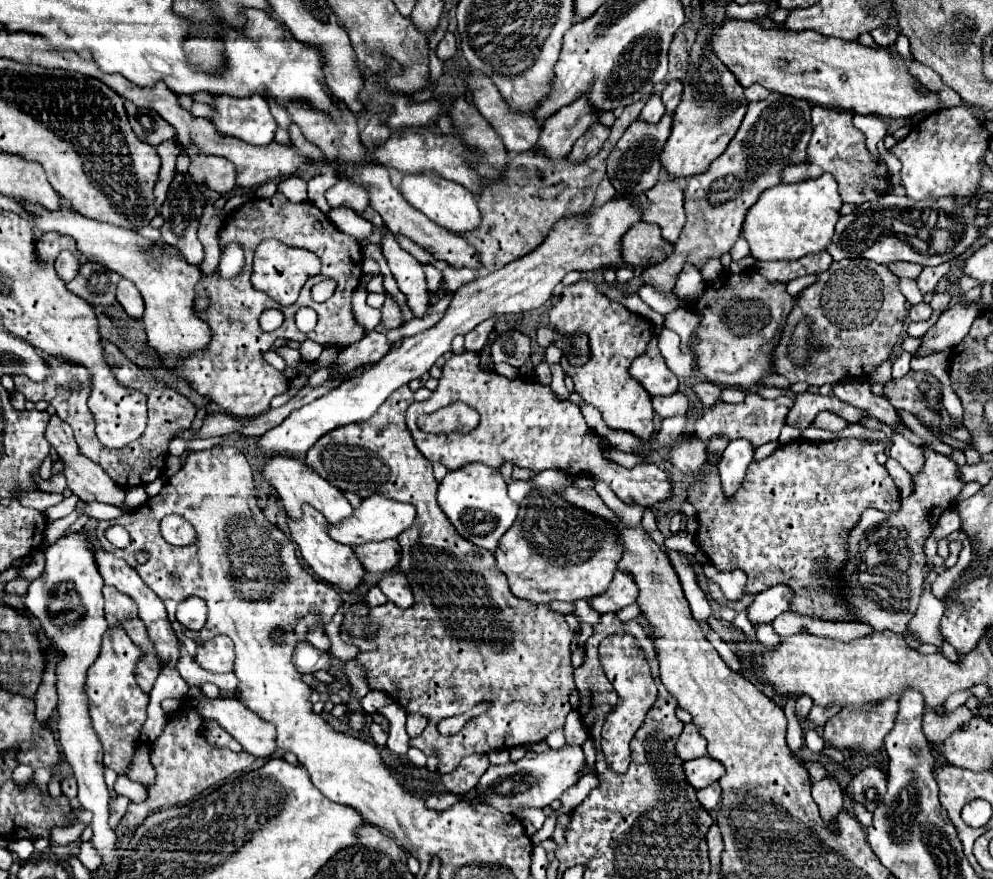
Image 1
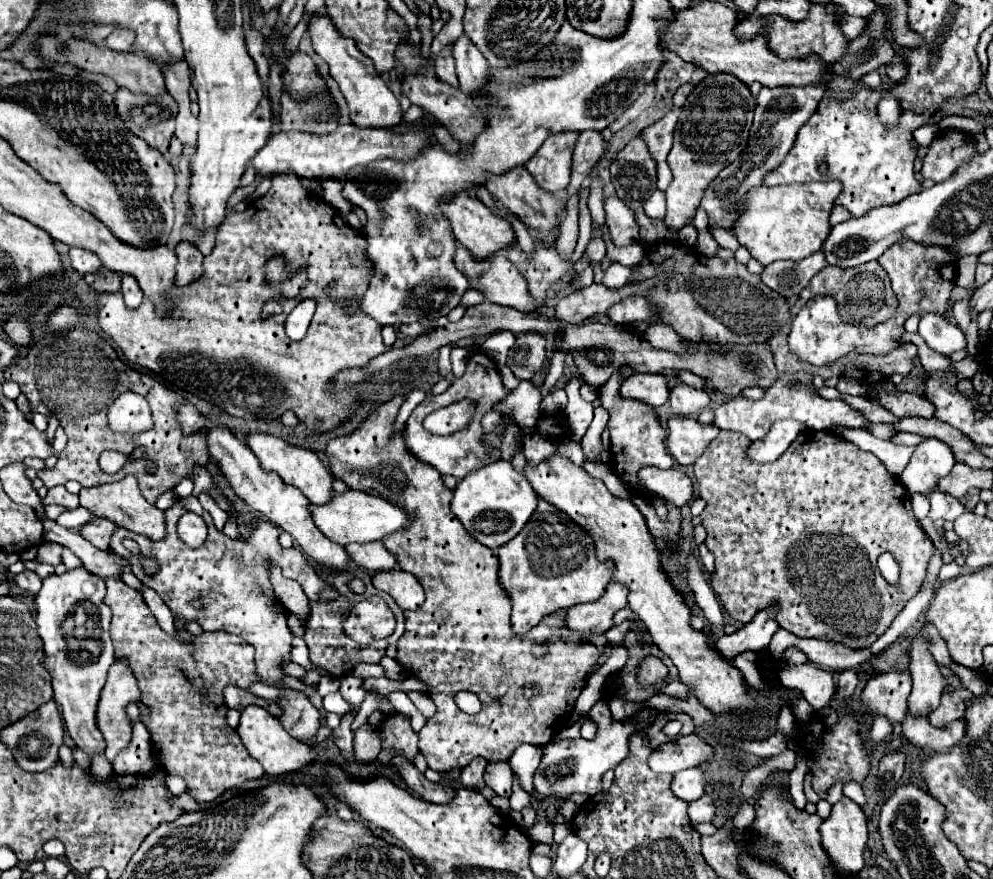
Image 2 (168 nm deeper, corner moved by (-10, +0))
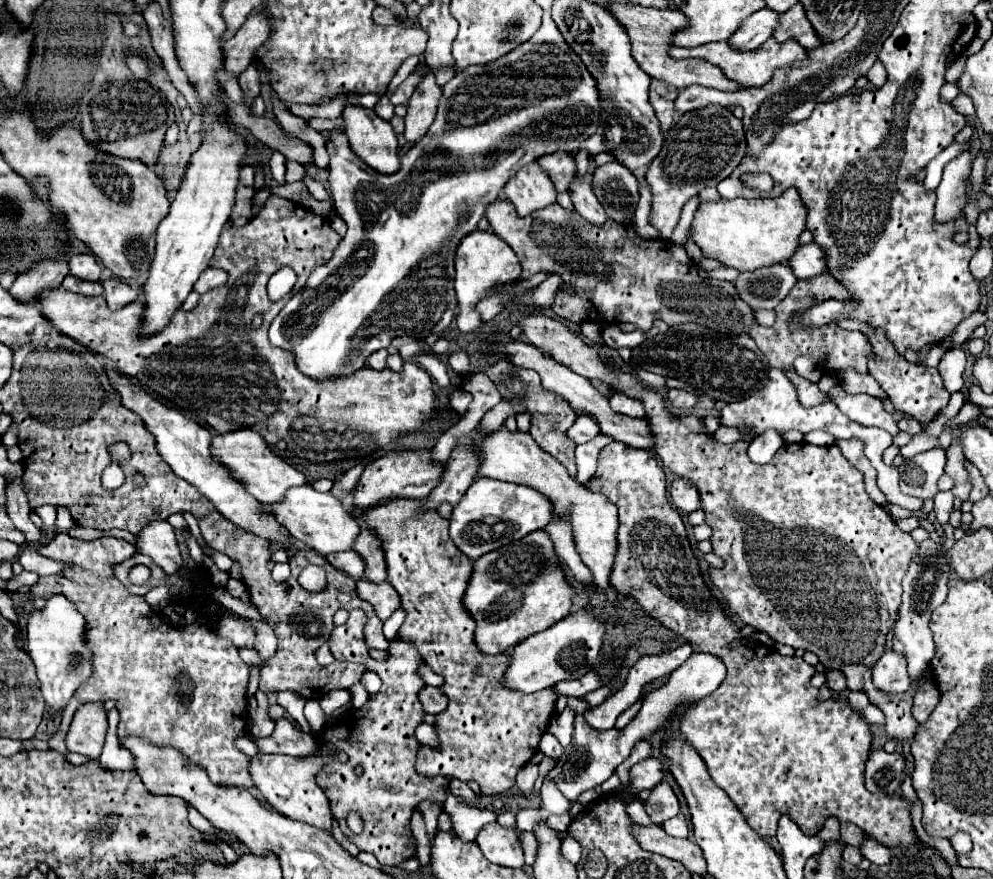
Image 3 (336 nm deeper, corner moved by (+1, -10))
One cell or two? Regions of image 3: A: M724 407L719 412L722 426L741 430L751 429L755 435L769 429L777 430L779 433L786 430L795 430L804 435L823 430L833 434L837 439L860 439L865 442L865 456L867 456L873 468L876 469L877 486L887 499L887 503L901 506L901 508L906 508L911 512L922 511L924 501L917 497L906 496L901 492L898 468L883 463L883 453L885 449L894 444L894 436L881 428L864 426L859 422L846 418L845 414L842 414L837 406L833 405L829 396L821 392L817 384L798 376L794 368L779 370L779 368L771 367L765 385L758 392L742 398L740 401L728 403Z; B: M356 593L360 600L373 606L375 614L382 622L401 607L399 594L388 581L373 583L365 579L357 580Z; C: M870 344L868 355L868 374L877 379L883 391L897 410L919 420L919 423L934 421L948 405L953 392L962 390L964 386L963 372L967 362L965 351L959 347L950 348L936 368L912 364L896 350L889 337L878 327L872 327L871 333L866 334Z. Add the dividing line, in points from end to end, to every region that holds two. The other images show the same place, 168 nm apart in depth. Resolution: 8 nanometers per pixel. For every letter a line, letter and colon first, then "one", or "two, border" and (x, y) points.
A: two, border (782, 370), (794, 386), (798, 401), (803, 406), (810, 407), (824, 401), (830, 401)
B: one
C: two, border (937, 367), (942, 385), (951, 394)

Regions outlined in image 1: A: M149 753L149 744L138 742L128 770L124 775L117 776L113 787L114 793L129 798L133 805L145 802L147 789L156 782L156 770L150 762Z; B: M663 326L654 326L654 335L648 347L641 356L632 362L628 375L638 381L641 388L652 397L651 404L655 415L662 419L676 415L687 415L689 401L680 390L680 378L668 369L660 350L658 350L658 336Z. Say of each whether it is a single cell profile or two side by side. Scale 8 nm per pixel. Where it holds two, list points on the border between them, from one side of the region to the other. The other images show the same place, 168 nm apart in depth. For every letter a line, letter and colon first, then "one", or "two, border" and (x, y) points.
A: two, border (123, 775), (138, 781), (146, 789)
B: two, border (679, 390), (671, 394), (654, 395), (652, 397)

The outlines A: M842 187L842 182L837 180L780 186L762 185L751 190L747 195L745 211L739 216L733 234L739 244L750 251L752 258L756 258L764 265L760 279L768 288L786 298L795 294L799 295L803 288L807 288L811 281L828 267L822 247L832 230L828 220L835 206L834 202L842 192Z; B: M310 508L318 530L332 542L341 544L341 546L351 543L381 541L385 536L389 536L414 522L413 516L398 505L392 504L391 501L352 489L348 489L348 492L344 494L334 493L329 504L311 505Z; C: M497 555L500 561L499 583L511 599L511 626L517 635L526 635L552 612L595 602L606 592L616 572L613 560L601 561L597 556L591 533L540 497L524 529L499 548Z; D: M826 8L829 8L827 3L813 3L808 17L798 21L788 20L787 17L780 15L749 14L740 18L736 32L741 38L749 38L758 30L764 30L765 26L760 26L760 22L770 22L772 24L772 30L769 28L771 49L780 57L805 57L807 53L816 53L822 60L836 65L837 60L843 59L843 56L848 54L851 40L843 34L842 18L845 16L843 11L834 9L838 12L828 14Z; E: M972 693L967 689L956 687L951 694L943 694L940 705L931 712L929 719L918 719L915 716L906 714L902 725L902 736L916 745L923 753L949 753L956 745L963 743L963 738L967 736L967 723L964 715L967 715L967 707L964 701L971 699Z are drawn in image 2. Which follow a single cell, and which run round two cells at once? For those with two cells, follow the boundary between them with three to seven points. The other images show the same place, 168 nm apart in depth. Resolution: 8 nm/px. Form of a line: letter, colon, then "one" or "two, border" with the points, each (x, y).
A: two, border (821, 249), (799, 260), (778, 259), (764, 266)
B: one
C: one
D: one
E: two, border (929, 719), (937, 727), (944, 727), (951, 721), (959, 718), (962, 719)

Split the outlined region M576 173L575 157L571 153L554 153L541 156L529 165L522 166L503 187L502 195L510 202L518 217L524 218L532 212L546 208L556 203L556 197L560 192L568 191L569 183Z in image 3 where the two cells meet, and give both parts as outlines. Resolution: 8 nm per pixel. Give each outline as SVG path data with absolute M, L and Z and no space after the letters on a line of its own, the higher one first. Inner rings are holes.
M554 153L536 160L542 172L547 173L558 193L568 191L576 173L575 157L571 153Z
M537 161L522 166L503 187L503 198L510 202L518 217L524 218L532 212L556 203L558 195L555 185L547 173L542 172Z

